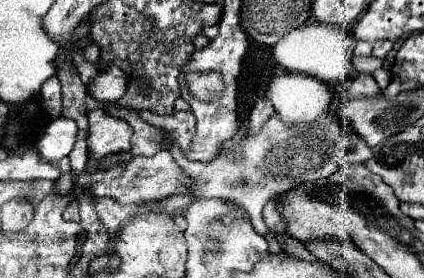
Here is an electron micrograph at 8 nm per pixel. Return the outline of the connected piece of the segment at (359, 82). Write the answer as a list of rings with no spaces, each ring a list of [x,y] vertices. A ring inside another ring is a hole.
[[[371,73],[355,75],[355,77],[351,79],[349,91],[351,91],[351,97],[369,97],[369,95],[381,93],[381,89],[379,89],[379,85],[377,85],[377,81],[373,79]]]

